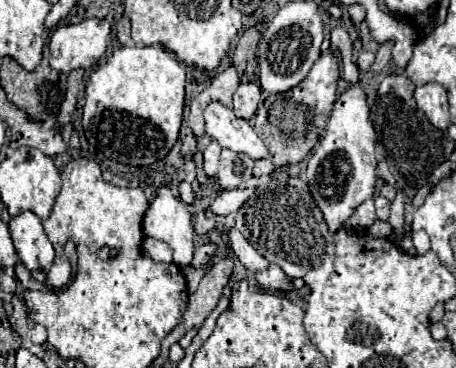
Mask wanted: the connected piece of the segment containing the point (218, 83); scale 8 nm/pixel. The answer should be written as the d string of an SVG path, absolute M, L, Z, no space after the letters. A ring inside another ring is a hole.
M230 65L226 71L222 71L218 77L212 79L210 87L206 87L206 89L198 95L198 105L200 105L200 109L208 107L208 105L214 103L214 101L232 107L232 95L234 95L234 91L236 91L238 85L240 85L238 73L236 73L236 69Z

